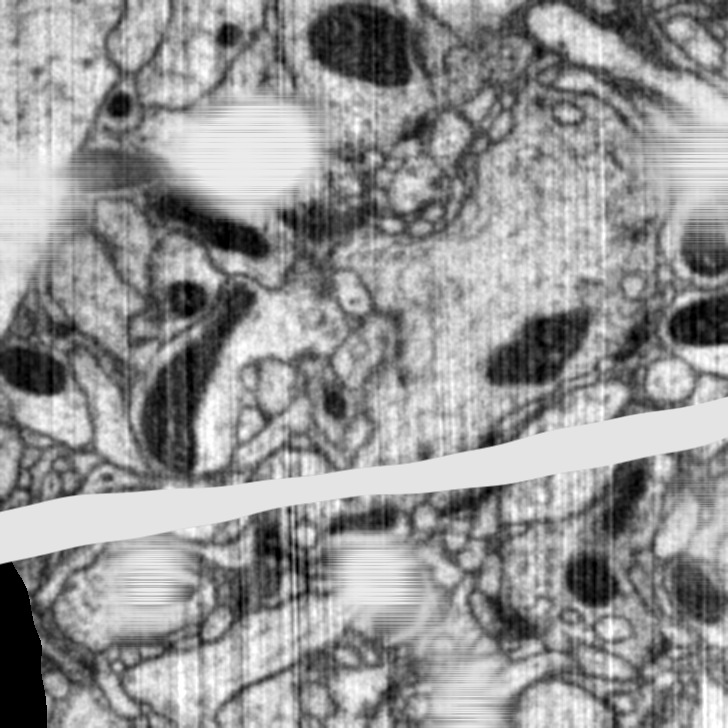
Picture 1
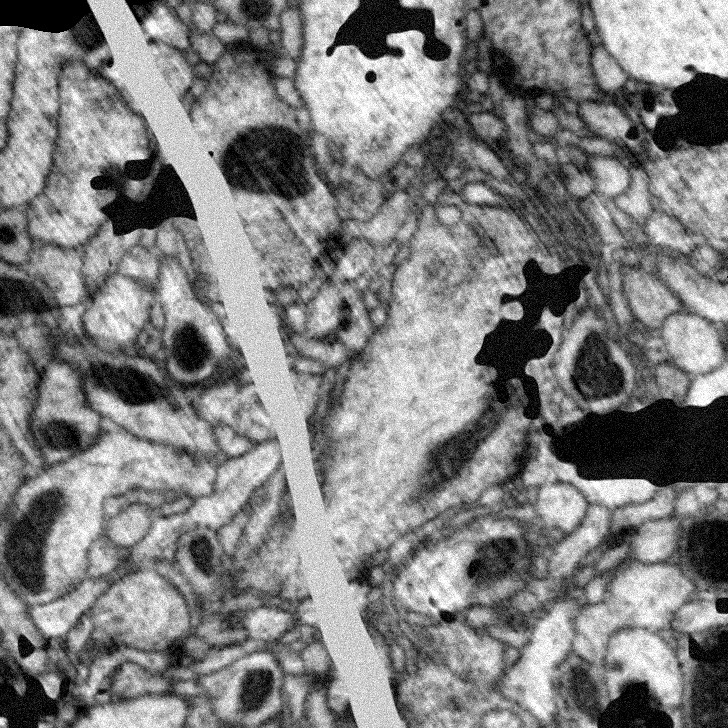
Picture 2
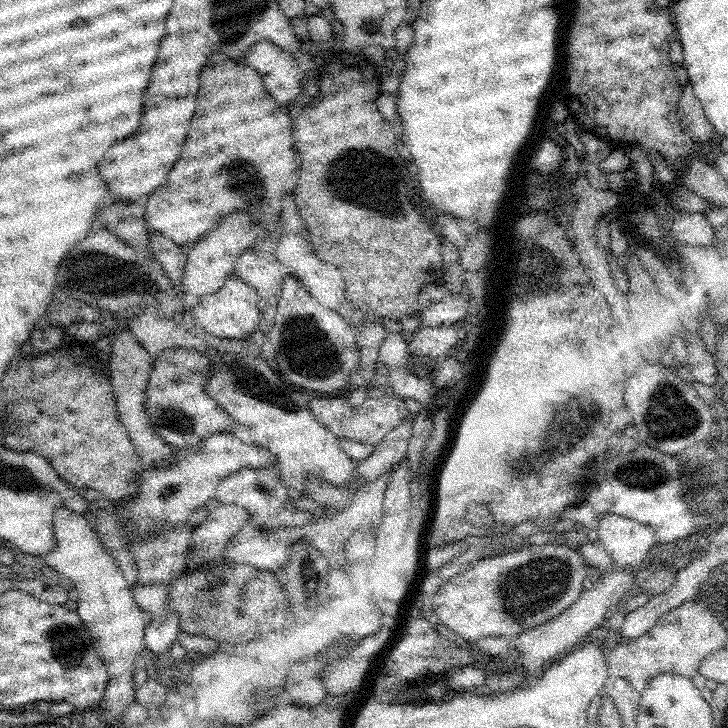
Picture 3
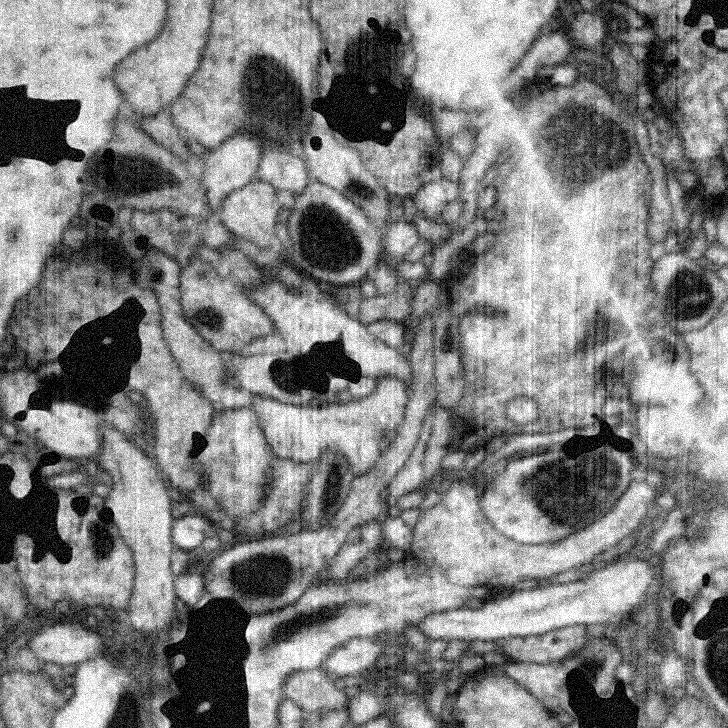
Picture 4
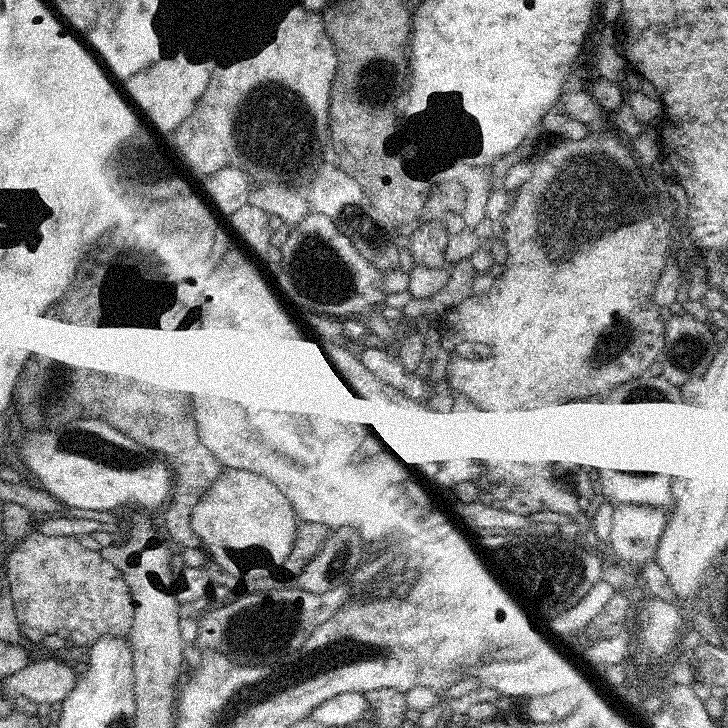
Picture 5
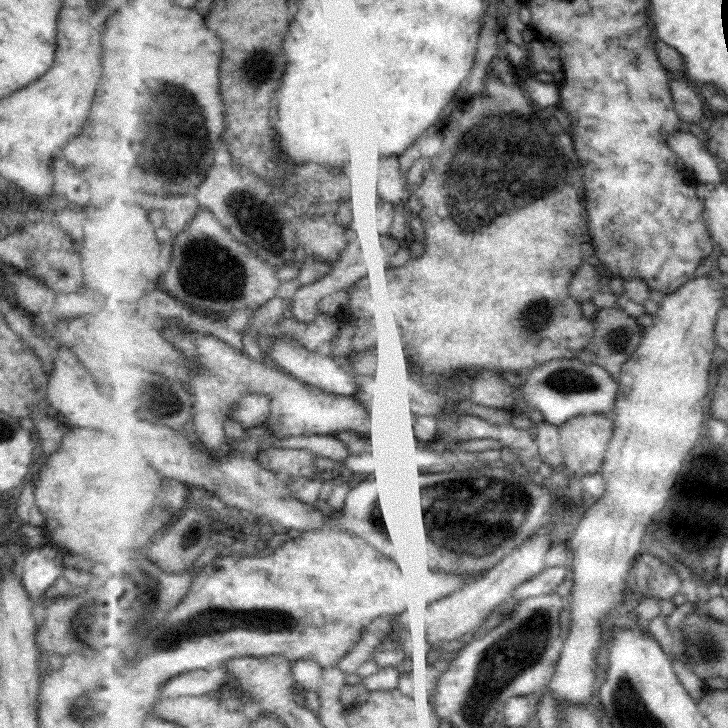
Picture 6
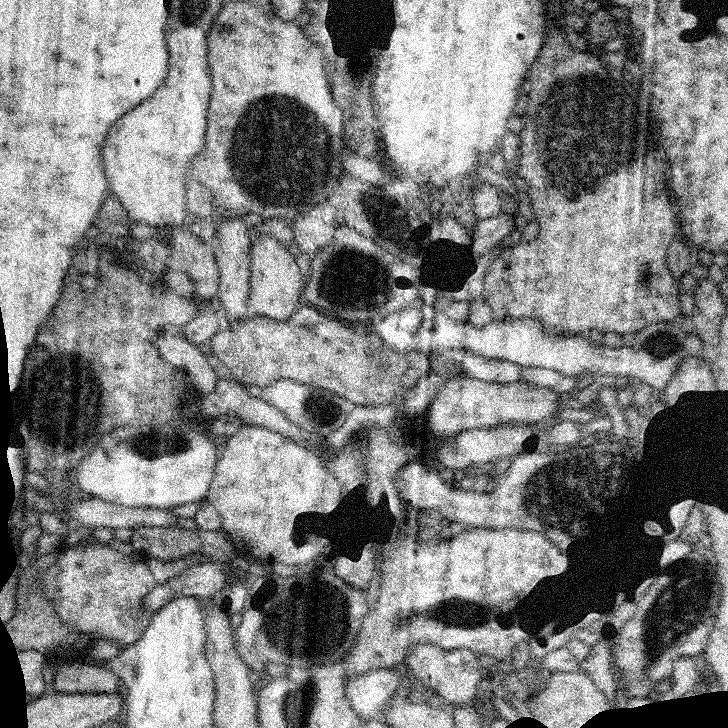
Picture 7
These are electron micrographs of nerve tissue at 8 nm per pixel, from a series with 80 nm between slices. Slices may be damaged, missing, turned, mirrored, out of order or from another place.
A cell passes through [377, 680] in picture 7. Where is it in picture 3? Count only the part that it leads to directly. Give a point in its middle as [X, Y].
[557, 705]

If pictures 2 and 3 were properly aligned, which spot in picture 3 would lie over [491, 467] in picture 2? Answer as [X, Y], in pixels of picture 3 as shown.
[556, 486]

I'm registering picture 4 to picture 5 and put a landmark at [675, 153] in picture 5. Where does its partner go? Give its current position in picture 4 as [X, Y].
[657, 86]

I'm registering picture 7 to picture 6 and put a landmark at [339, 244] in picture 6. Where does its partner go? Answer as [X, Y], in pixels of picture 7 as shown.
[460, 229]

